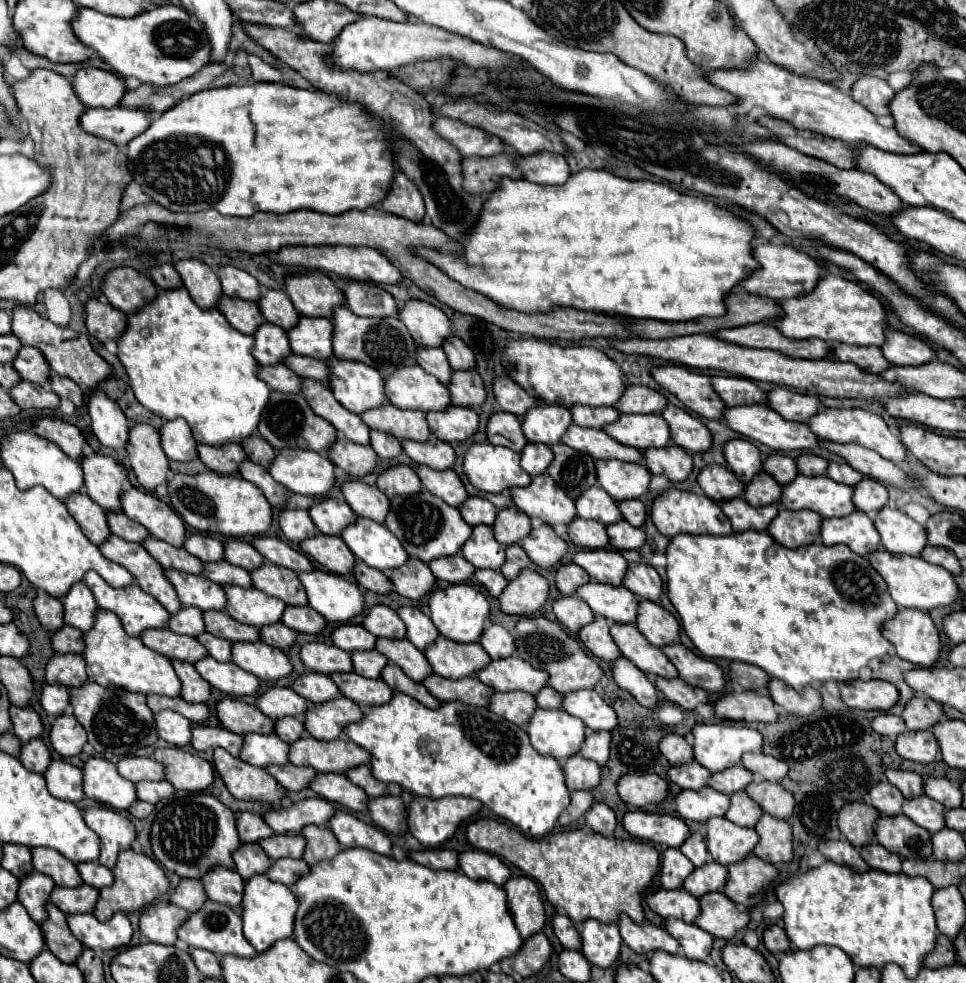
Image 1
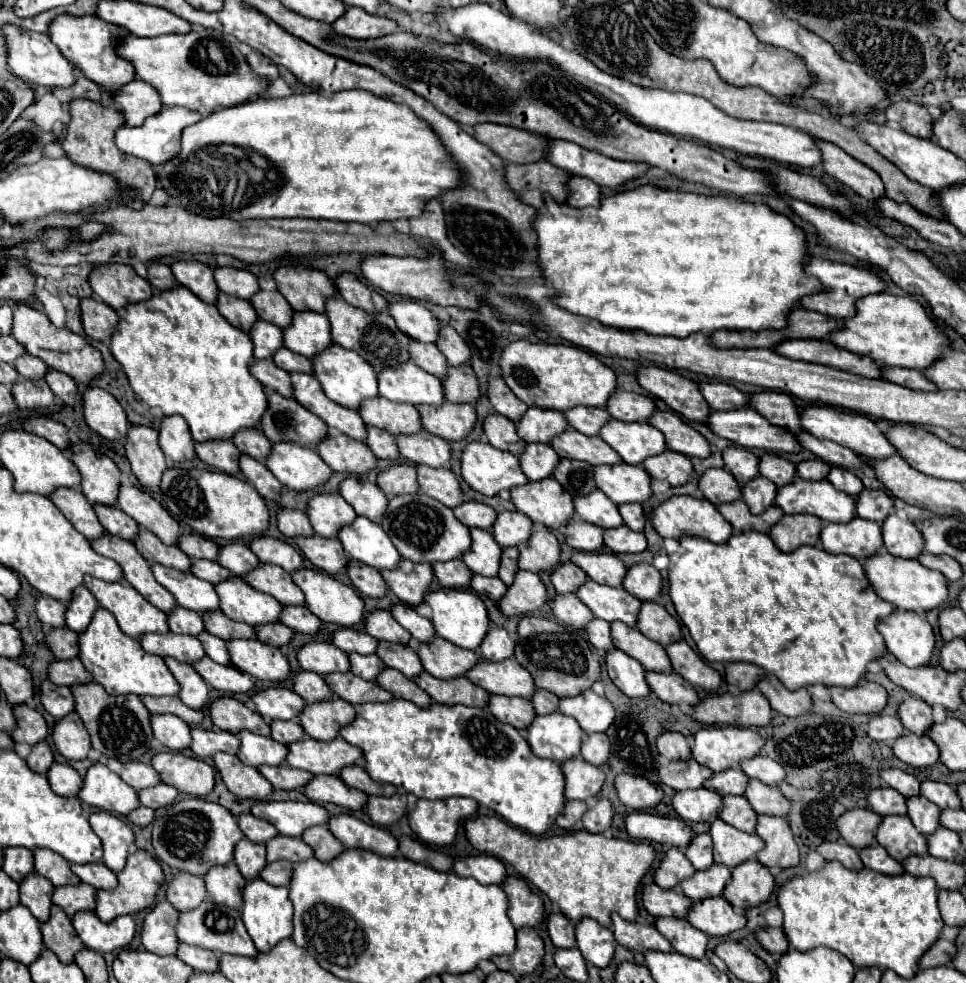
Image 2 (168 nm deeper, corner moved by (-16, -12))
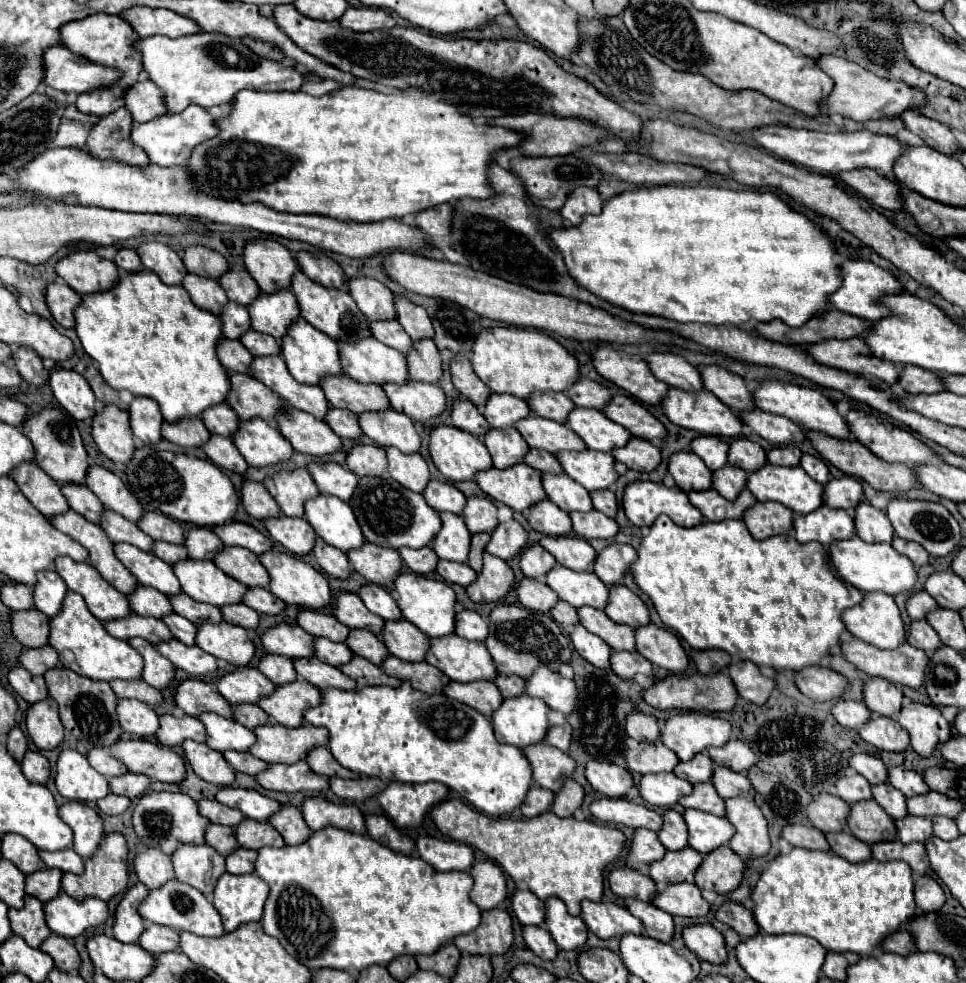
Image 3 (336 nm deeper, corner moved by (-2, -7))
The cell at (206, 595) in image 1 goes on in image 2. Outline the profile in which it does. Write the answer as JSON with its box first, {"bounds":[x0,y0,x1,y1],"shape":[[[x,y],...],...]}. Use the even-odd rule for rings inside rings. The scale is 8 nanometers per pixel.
{"bounds":[150,564,218,612],"shape":[[[160,564],[150,566],[154,578],[174,596],[178,606],[184,606],[194,612],[210,612],[218,608],[218,596],[210,582],[196,578],[190,572],[182,572],[176,568],[166,568]]]}

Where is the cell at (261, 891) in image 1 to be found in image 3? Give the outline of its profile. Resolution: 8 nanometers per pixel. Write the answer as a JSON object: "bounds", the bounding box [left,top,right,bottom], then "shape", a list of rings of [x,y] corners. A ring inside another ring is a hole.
{"bounds":[214,873,270,931],"shape":[[[224,873],[214,889],[214,907],[222,915],[226,931],[236,931],[244,923],[262,919],[270,887],[256,875],[230,875]]]}

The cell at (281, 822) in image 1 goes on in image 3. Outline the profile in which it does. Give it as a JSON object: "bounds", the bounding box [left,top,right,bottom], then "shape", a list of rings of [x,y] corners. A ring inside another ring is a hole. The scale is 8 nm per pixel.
{"bounds":[216,787,282,821],"shape":[[[236,787],[220,789],[216,793],[216,801],[220,801],[222,805],[240,809],[246,817],[250,817],[254,821],[270,821],[270,817],[282,809],[282,805],[278,801],[274,801],[258,791],[236,789]]]}

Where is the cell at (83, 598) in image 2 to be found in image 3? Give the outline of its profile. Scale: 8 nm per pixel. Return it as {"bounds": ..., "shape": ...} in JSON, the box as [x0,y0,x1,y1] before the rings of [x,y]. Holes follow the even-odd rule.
{"bounds":[34,571,68,619],"shape":[[[56,571],[38,573],[38,583],[34,587],[34,603],[38,611],[48,615],[50,619],[56,617],[60,613],[58,609],[62,609],[62,601],[66,593],[68,587],[62,581],[62,577],[58,577]]]}

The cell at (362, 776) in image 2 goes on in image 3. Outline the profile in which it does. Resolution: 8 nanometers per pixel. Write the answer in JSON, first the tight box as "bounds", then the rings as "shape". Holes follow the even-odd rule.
{"bounds":[306,747,356,779],"shape":[[[318,747],[312,749],[306,757],[310,769],[314,769],[314,773],[318,775],[326,775],[326,777],[342,777],[342,779],[354,779],[356,773],[352,773],[350,769],[338,765],[338,761],[334,759],[334,755],[330,753],[328,747]]]}

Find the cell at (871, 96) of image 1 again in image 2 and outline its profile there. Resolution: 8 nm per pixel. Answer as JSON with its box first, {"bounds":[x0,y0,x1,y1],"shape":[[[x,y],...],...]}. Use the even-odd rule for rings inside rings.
{"bounds":[886,102,934,138],"shape":[[[894,102],[892,106],[886,108],[886,118],[900,122],[902,130],[918,136],[918,138],[930,138],[932,136],[932,126],[934,126],[934,118],[928,114],[926,108],[922,108],[920,104],[914,102]]]}

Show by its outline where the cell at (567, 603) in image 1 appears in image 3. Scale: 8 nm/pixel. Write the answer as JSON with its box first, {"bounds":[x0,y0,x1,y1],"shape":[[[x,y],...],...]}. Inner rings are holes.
{"bounds":[516,579,560,613],"shape":[[[536,579],[520,581],[516,587],[516,593],[520,603],[526,609],[538,611],[538,613],[550,613],[550,609],[554,609],[554,605],[560,601],[554,589],[550,589],[546,583],[540,583]]]}

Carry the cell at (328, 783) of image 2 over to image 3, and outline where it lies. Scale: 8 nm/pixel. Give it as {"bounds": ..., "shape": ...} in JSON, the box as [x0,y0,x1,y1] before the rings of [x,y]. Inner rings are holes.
{"bounds":[256,761,330,793],"shape":[[[298,761],[294,765],[268,765],[264,773],[256,775],[256,781],[264,789],[274,789],[274,791],[286,791],[286,793],[296,793],[296,791],[328,791],[330,789],[330,779],[314,773],[306,761]]]}

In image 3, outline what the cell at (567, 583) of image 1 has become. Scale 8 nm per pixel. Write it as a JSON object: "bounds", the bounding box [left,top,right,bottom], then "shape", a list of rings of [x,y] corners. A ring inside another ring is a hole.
{"bounds":[520,545,556,579],"shape":[[[532,545],[522,553],[520,567],[530,579],[544,579],[556,567],[556,559],[544,547]]]}

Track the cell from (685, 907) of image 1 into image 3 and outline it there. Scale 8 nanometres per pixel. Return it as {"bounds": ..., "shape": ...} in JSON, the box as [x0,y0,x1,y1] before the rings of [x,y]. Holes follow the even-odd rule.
{"bounds":[608,867,658,903],"shape":[[[628,867],[612,869],[608,875],[608,881],[610,881],[610,889],[620,899],[638,899],[644,903],[652,903],[658,893],[656,883],[648,875],[640,871],[632,871]]]}

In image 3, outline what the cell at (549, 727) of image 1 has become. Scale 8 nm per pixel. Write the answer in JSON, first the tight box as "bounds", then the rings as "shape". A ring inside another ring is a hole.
{"bounds":[492,695,550,749],"shape":[[[530,695],[516,699],[504,699],[498,711],[494,711],[492,725],[500,743],[524,749],[528,745],[542,743],[550,729],[548,723],[550,707]]]}

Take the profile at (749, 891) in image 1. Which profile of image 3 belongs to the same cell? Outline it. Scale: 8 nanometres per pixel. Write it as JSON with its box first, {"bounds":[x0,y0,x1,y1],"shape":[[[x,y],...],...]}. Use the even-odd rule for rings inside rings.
{"bounds":[694,847,746,895],"shape":[[[722,847],[716,849],[716,853],[708,853],[704,857],[694,879],[700,889],[708,889],[724,895],[740,887],[744,871],[746,871],[746,863],[730,847]]]}

